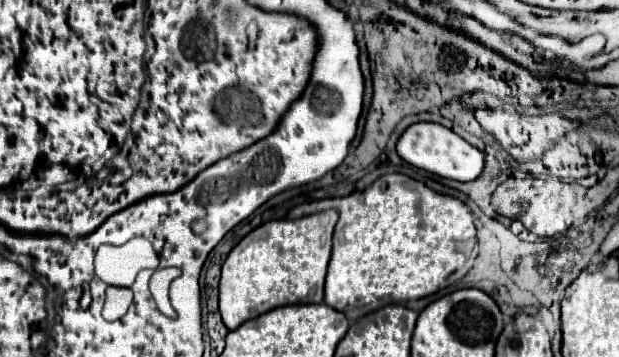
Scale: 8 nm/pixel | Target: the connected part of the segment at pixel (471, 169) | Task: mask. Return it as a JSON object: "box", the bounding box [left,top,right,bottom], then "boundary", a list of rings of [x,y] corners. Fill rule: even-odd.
{"box":[397,121,485,181],"boundary":[[[421,121],[412,124],[401,135],[397,143],[397,153],[409,165],[453,181],[475,181],[485,171],[485,153],[439,123]]]}

